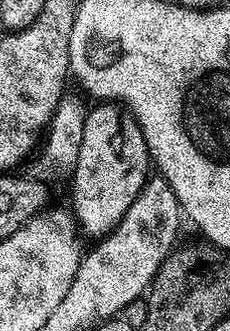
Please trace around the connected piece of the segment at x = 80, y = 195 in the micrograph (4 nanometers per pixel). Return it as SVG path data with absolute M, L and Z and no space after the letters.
M115 102L89 107L79 147L77 164L70 171L72 204L70 211L85 237L103 238L123 218L143 190L150 176L150 157L146 138L136 117Z

